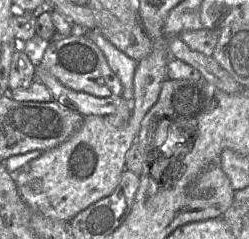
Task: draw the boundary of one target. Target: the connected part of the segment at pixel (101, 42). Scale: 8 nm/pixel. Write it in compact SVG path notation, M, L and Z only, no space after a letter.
M87 30L83 36L90 39L103 52L110 69L121 81L121 97L132 103L134 98L134 75L138 62L118 50L98 30Z

